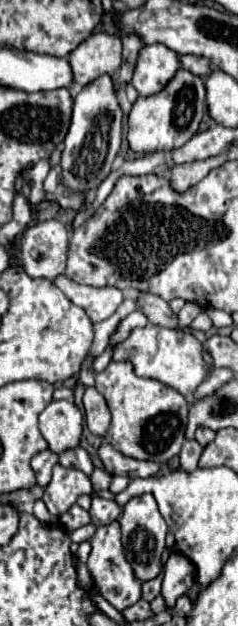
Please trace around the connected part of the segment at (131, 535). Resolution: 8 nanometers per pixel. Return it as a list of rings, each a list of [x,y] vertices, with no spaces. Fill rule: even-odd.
[[[150,493],[132,497],[126,505],[124,505],[124,513],[118,519],[122,525],[122,545],[124,545],[124,555],[130,561],[130,565],[134,567],[134,573],[138,579],[148,581],[154,579],[162,567],[160,567],[160,555],[166,549],[166,535],[168,526],[166,521],[162,519],[156,499]]]

